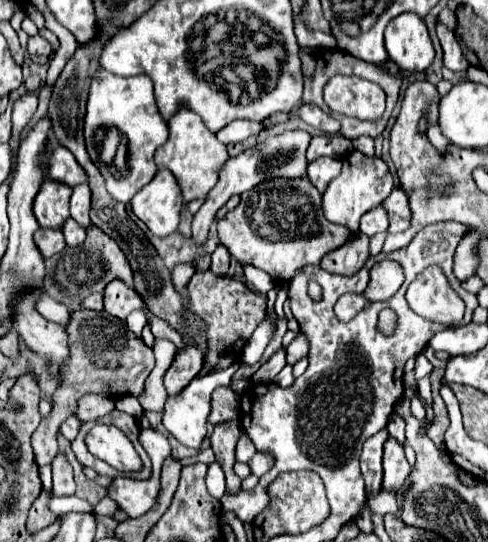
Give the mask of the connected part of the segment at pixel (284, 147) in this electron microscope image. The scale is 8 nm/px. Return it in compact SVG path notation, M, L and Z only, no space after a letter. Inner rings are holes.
M284 131L282 135L270 137L262 147L260 153L262 155L252 155L252 159L244 159L242 157L230 157L228 163L224 165L224 171L216 183L216 187L208 193L204 205L198 209L198 213L194 215L192 221L192 237L198 243L204 243L208 237L208 227L216 217L216 211L234 195L234 193L244 193L250 191L254 185L262 183L264 179L272 179L272 177L304 177L306 175L306 149L310 143L310 135L306 131Z

